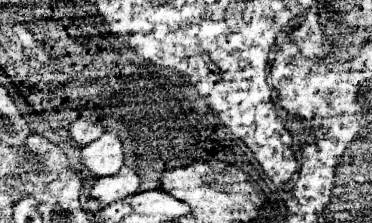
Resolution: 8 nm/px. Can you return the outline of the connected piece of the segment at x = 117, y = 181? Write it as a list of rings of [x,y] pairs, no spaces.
[[[122,166],[120,172],[98,178],[90,188],[90,196],[102,204],[110,204],[110,202],[134,196],[138,190],[138,184],[140,180],[136,172],[132,172],[128,166]]]

